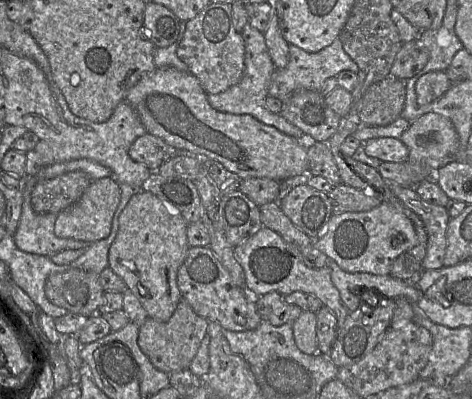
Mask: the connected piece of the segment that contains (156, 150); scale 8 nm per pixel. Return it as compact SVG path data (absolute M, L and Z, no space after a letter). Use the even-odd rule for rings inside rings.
M149 133L138 137L129 149L134 161L145 164L151 170L158 170L164 161L178 155L177 152L161 138Z

